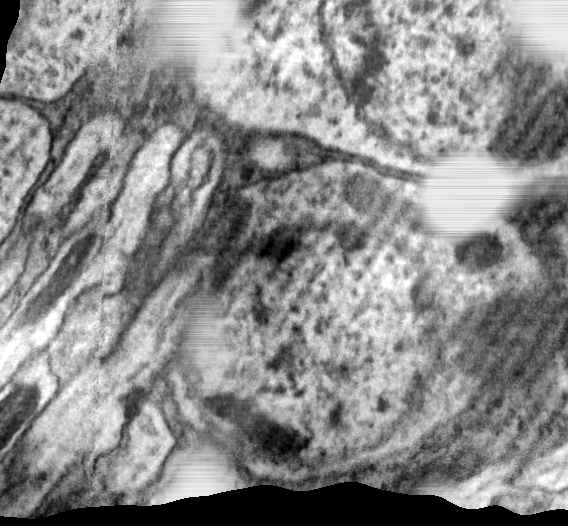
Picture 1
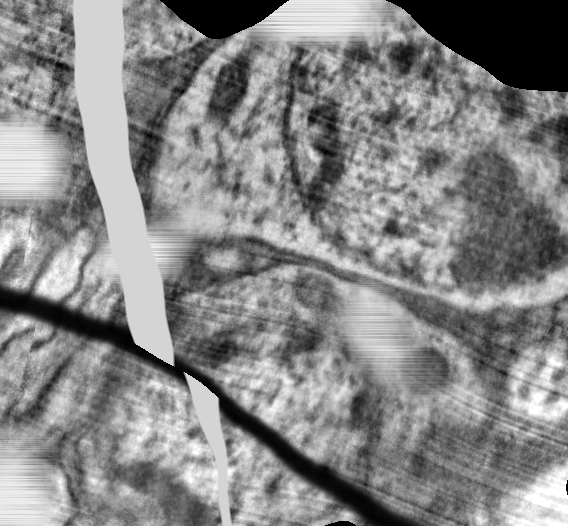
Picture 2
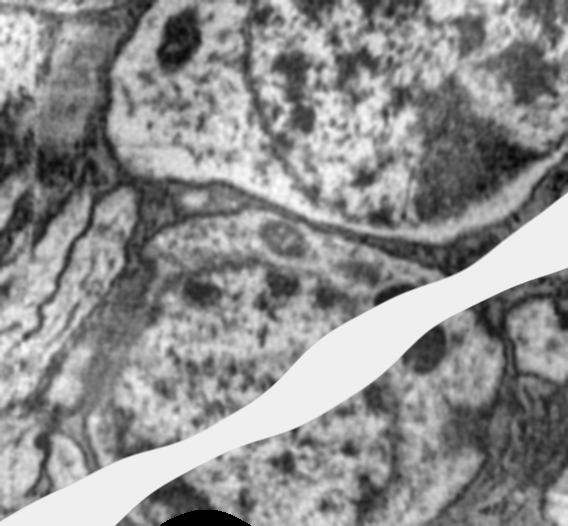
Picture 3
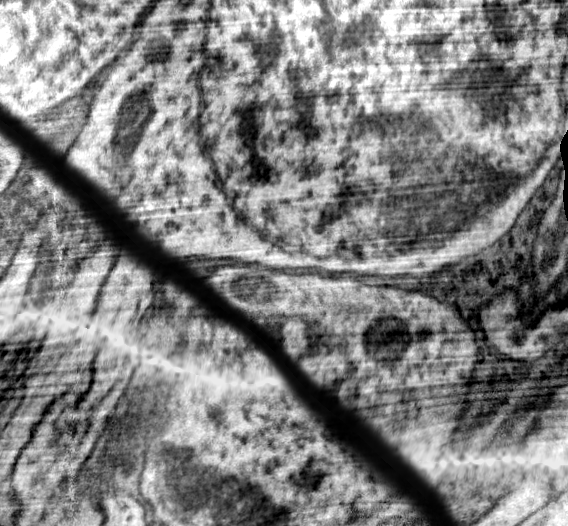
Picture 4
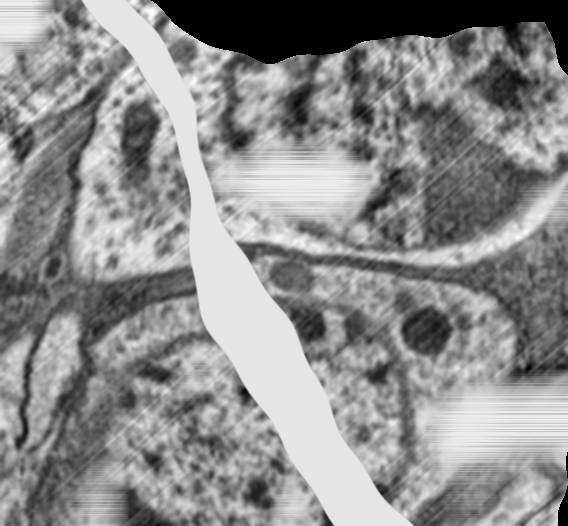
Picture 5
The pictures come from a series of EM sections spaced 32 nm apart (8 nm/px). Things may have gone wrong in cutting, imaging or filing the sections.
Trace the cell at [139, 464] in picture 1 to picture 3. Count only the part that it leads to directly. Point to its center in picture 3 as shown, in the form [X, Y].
[65, 466]

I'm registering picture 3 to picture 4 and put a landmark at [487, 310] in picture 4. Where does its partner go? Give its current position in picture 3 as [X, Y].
[519, 319]

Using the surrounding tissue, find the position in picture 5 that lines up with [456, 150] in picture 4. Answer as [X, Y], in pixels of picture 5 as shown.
[485, 149]

